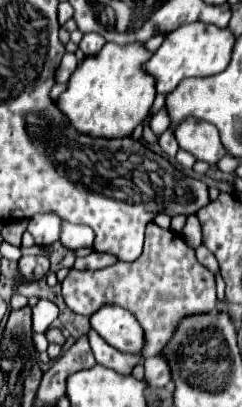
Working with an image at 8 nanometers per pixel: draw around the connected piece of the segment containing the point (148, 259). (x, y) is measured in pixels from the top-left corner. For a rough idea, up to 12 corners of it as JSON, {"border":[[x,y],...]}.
{"border":[[150,222],[136,262],[70,270],[66,306],[130,310],[156,356],[186,314],[216,308],[212,272]]}

